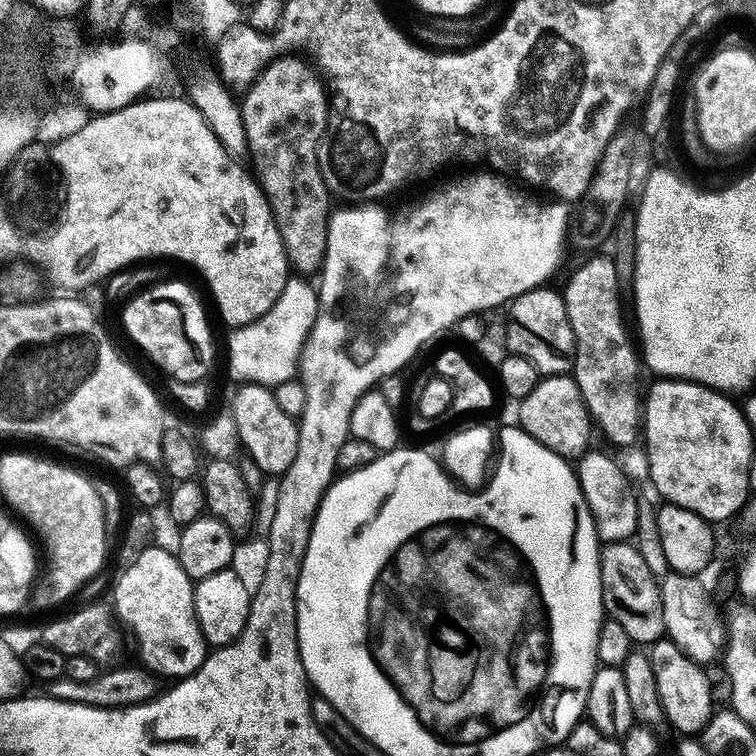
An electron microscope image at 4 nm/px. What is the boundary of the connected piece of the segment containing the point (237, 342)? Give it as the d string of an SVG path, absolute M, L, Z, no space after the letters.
M290 278L286 286L282 286L282 294L262 318L252 321L251 324L242 324L231 329L228 336L228 372L236 379L236 382L245 384L262 384L265 386L275 386L293 379L297 375L300 367L300 355L304 349L304 344L308 340L310 330L316 321L320 297L317 289L307 284L307 279Z

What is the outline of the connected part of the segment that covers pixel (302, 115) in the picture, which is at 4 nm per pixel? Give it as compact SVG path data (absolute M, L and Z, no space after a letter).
M281 54L262 69L247 85L248 93L239 109L246 126L250 168L280 226L289 265L300 271L297 273L308 274L304 272L315 273L323 265L329 216L334 211L334 200L320 169L320 145L330 119L330 96L324 93L321 73L307 59L292 55L296 54Z

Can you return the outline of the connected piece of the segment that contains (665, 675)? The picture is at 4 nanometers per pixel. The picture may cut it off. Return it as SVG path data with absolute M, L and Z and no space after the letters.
M661 638L651 645L647 653L657 682L658 698L663 719L672 723L680 734L700 734L710 722L714 711L712 684L701 665L696 664L672 640Z

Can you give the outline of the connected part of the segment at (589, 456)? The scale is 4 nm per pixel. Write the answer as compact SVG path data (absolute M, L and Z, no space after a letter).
M589 450L579 457L575 465L580 489L586 498L586 506L594 518L596 535L604 542L628 542L636 532L640 520L640 504L628 476L604 452Z

